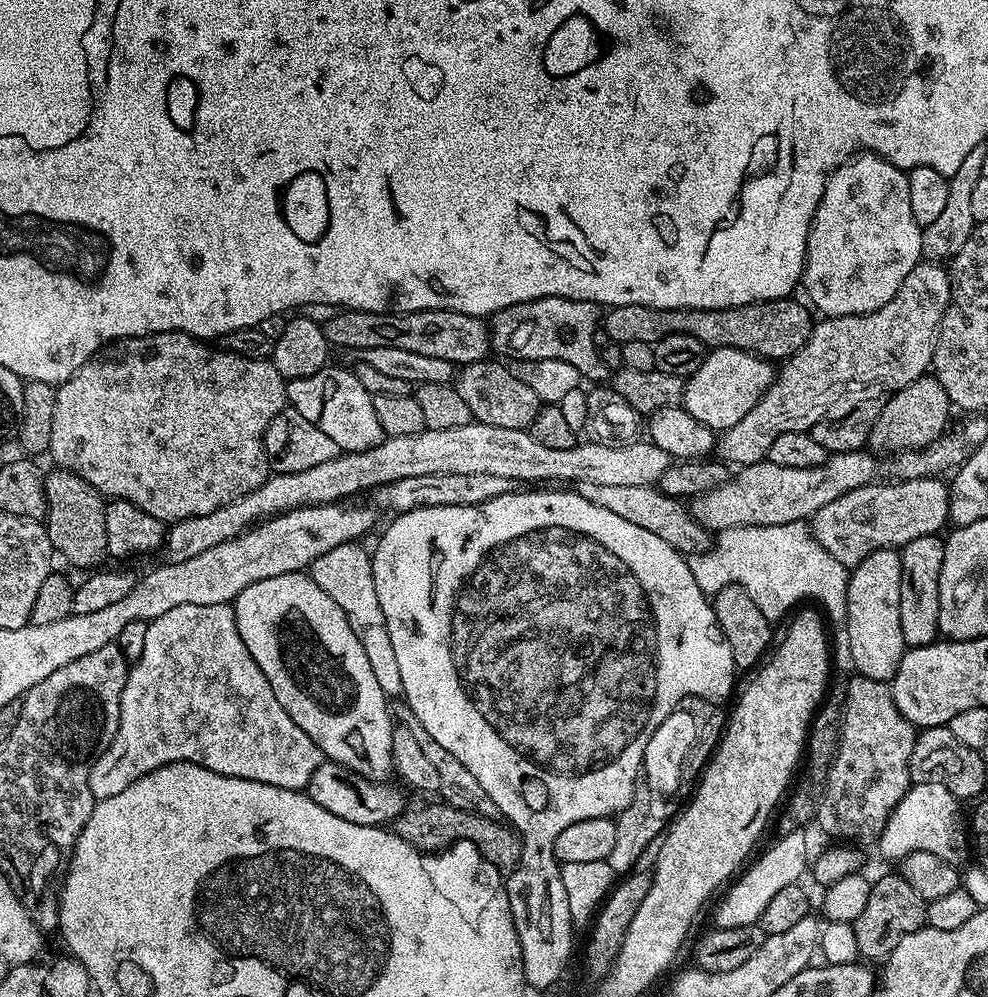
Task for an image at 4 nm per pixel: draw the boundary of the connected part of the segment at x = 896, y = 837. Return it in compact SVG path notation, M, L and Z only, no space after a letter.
M943 782L913 783L887 818L876 846L888 860L902 861L910 853L926 851L957 868L969 865L972 858L970 828L961 801Z

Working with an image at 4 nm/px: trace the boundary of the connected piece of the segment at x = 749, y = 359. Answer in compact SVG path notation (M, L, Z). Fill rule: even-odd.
M713 348L709 351L706 362L702 362L702 366L698 366L698 370L687 377L682 406L694 414L698 422L714 430L738 426L738 422L742 422L742 418L746 418L746 414L758 406L773 379L773 361L737 348Z

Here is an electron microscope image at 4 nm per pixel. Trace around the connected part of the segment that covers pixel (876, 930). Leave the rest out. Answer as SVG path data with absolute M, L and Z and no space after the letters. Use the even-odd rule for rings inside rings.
M900 874L884 876L873 883L870 890L870 902L866 902L866 910L858 914L852 924L854 936L857 938L857 950L865 961L883 962L888 955L902 942L908 932L917 932L926 924L926 902L919 896L918 891L910 886Z

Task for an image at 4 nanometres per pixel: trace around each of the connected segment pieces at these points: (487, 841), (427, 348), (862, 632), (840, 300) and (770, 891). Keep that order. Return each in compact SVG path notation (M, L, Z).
M443 802L435 803L428 804L425 808L409 807L401 816L392 820L391 832L410 842L410 846L414 846L418 851L429 854L443 852L445 848L457 844L460 840L469 840L474 842L474 846L478 846L484 859L489 860L500 873L507 874L516 869L519 862L520 837L515 828L491 816L456 809Z
M424 310L408 313L354 311L338 312L323 325L331 347L350 350L390 350L414 354L422 358L450 362L455 366L482 361L491 353L491 329L483 317L461 311Z
M883 548L851 569L847 584L848 658L859 675L884 683L892 680L906 651L901 628L901 576L899 551Z
M857 154L834 169L829 176L822 202L808 231L808 256L804 259L802 288L812 299L817 313L829 316L864 316L876 312L898 294L906 274L922 260L922 229L910 210L908 172L895 168L889 160L875 154Z
M797 830L783 833L748 870L747 868L737 877L736 881L725 891L726 896L721 900L714 924L717 928L734 929L757 924L764 910L777 892L786 886L799 883L803 874L807 873L810 856L808 858L808 840L806 832Z

